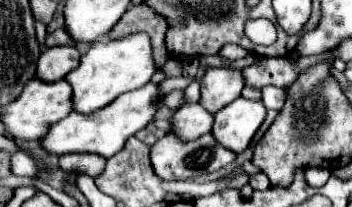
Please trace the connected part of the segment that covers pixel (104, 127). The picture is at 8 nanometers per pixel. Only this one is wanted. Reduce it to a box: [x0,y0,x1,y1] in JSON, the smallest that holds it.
[40,83,164,159]

